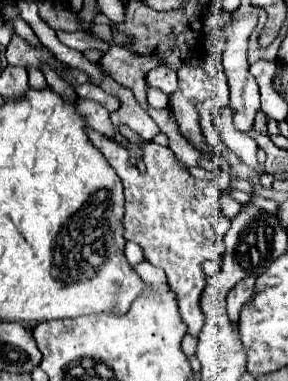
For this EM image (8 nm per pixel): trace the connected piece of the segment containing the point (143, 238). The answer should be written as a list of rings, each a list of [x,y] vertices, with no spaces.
[[[121,126],[121,134],[141,144],[143,162],[147,166],[145,174],[133,168],[129,178],[127,172],[121,174],[121,170],[117,170],[125,192],[123,236],[141,246],[149,264],[165,270],[169,286],[179,296],[179,310],[187,324],[187,334],[197,338],[205,324],[203,312],[199,308],[199,296],[205,288],[205,272],[201,264],[205,260],[223,258],[223,236],[227,234],[231,220],[221,214],[217,196],[209,188],[209,182],[195,180],[187,170],[183,170],[185,166],[169,148],[163,148],[155,142],[145,142],[127,126]]]

